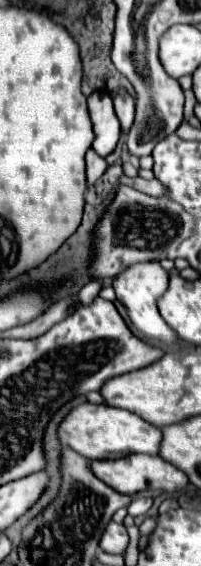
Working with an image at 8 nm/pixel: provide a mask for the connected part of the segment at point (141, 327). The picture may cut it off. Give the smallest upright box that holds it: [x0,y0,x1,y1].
[113,261,179,347]

